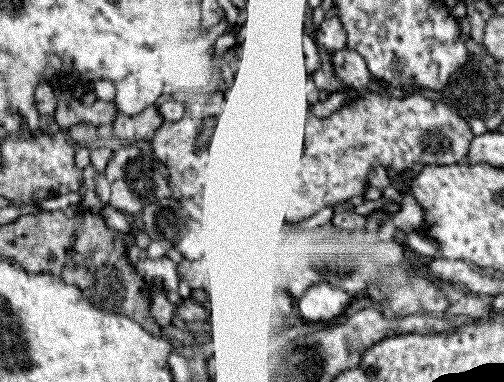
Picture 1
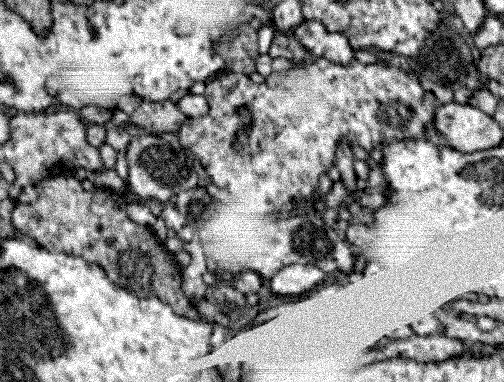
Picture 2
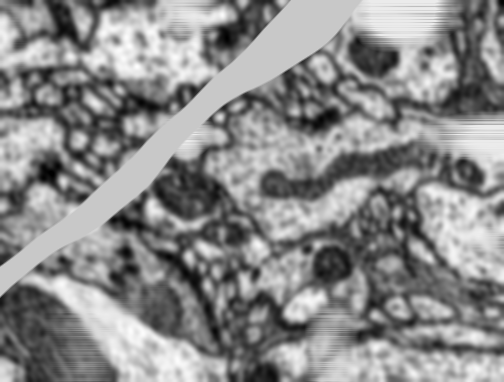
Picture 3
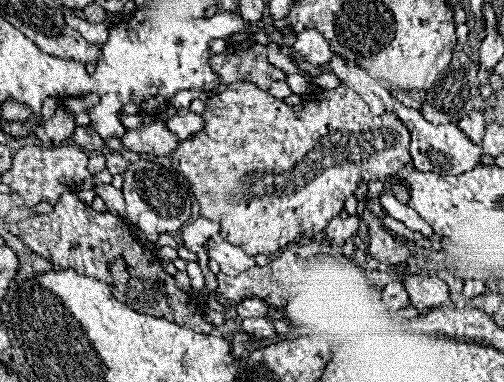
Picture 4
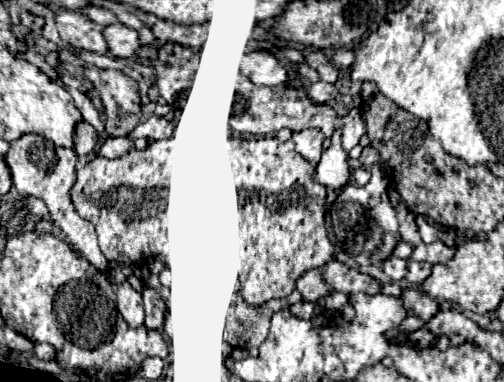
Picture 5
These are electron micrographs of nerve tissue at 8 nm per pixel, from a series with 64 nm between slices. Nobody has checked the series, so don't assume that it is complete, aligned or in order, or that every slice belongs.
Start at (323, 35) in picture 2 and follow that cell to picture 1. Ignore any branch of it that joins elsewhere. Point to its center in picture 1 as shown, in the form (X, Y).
(352, 69)

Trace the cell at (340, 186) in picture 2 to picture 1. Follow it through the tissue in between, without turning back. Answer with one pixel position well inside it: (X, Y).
(346, 220)

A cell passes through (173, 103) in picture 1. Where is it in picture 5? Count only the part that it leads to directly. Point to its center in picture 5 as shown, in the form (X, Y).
(311, 284)

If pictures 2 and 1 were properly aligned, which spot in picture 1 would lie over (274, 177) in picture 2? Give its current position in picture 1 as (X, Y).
(309, 197)

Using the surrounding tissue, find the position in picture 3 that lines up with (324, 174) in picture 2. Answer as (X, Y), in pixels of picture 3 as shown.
(355, 208)

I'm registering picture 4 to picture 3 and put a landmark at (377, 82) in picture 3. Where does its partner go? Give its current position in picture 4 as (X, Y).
(366, 56)

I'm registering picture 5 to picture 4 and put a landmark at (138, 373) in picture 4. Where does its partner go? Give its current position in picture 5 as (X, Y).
(447, 63)

